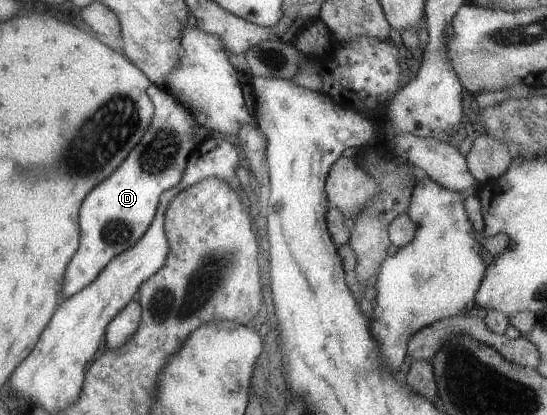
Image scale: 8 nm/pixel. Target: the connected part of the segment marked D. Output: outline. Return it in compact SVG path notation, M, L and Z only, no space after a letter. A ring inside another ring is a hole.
M153 83L146 88L146 93L152 102L153 108L155 108L151 124L147 126L147 132L141 136L139 144L127 154L127 158L123 160L123 164L119 164L105 180L101 180L85 196L85 200L81 202L78 216L78 247L64 270L60 293L61 298L71 296L79 289L86 287L115 255L131 248L143 236L143 233L147 230L149 223L154 217L158 196L164 190L175 186L179 182L187 162L187 157L190 155L191 149L196 146L191 141L191 134L193 128L196 126L199 127L199 125L192 118L192 114L188 108L169 94L167 90L157 88Z

